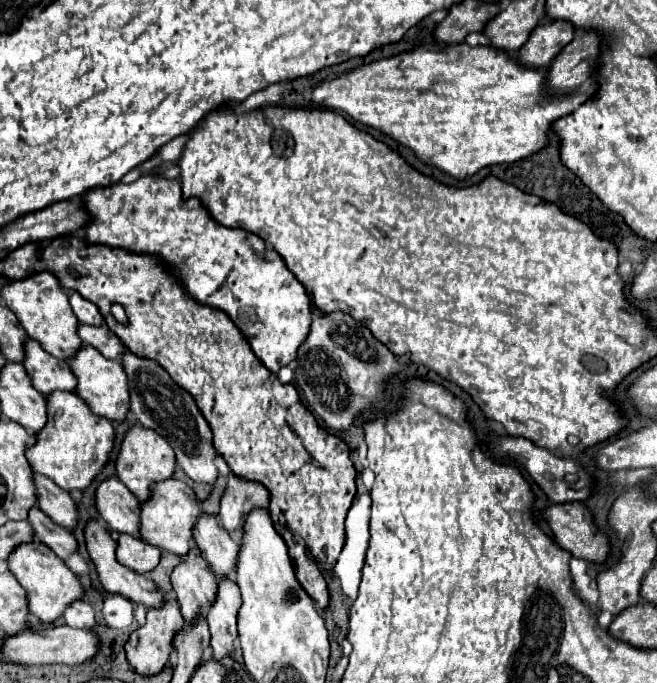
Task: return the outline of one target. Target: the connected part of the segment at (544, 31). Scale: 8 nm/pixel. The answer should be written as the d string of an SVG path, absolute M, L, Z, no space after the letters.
M544 21L540 23L520 47L516 61L524 67L534 67L534 69L546 69L556 53L568 41L574 37L574 27L564 23L564 21Z

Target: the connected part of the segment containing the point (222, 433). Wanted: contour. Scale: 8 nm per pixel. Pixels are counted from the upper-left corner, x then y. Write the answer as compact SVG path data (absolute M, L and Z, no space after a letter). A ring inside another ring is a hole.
M68 235L58 237L42 249L42 265L36 271L54 273L64 289L74 289L82 293L84 299L98 305L108 327L120 337L120 341L140 357L150 357L160 363L170 377L182 385L200 407L204 419L214 433L214 447L226 459L230 469L242 479L262 481L270 491L270 517L278 531L290 529L308 553L316 561L324 561L330 571L344 547L344 519L354 499L354 465L348 457L348 445L336 435L324 431L314 415L302 405L298 391L292 383L282 385L278 377L258 361L252 353L246 337L236 329L236 325L220 309L204 307L196 303L180 287L172 275L166 273L164 265L156 257L132 255L124 251L100 249L100 245L84 245L80 237ZM110 303L120 303L126 311L128 321L118 323L110 313Z

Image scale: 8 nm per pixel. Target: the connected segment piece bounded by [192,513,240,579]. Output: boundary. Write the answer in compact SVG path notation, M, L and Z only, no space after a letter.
M202 513L194 527L194 541L200 547L204 559L216 573L216 577L232 577L236 575L236 549L238 543L230 537L230 533L220 525L216 515Z

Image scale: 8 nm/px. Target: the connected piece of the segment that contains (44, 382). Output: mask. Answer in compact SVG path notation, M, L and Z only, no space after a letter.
M30 337L24 341L22 365L24 365L32 385L44 395L58 391L58 389L72 391L76 387L76 377L72 377L72 371L68 369L68 365L64 365L64 361L46 353L40 347L40 343Z

